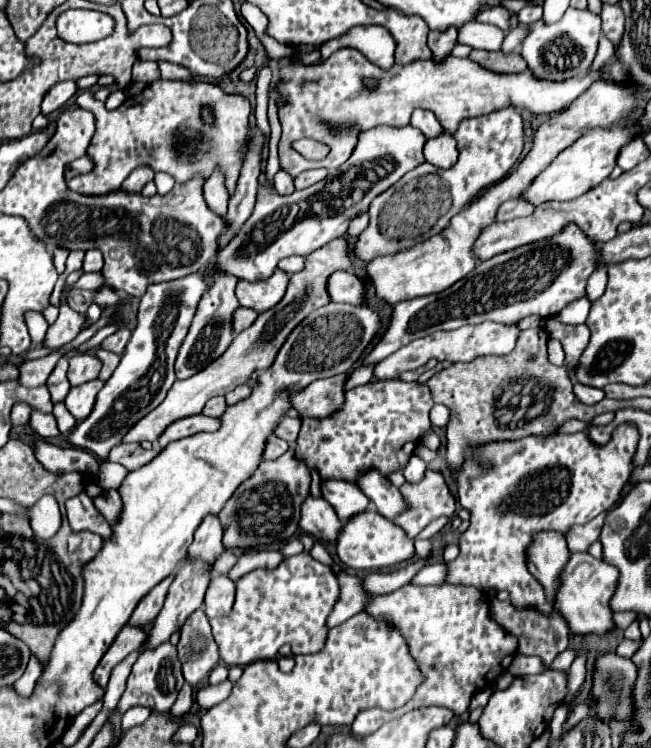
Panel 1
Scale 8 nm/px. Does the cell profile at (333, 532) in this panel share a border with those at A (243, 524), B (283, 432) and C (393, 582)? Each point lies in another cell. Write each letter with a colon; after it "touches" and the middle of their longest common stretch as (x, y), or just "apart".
A: touches (300, 513)
B: apart
C: apart

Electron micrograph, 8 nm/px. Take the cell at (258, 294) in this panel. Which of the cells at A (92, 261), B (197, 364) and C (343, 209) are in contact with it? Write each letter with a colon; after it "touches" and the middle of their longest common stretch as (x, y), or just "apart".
A: apart
B: touches (236, 294)
C: touches (260, 280)

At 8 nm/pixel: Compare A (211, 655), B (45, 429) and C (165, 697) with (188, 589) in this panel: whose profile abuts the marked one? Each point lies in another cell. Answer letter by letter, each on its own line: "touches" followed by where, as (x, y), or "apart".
A: touches (188, 617)
B: apart
C: touches (157, 647)

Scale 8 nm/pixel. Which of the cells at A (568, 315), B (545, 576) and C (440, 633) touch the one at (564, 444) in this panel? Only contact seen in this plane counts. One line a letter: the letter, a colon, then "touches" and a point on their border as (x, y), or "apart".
A: apart
B: touches (529, 569)
C: touches (465, 585)

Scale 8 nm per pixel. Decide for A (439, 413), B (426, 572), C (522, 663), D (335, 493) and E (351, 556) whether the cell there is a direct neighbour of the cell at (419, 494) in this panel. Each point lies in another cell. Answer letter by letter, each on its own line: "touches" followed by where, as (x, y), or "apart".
A: apart
B: apart
C: apart
D: apart
E: touches (403, 530)

